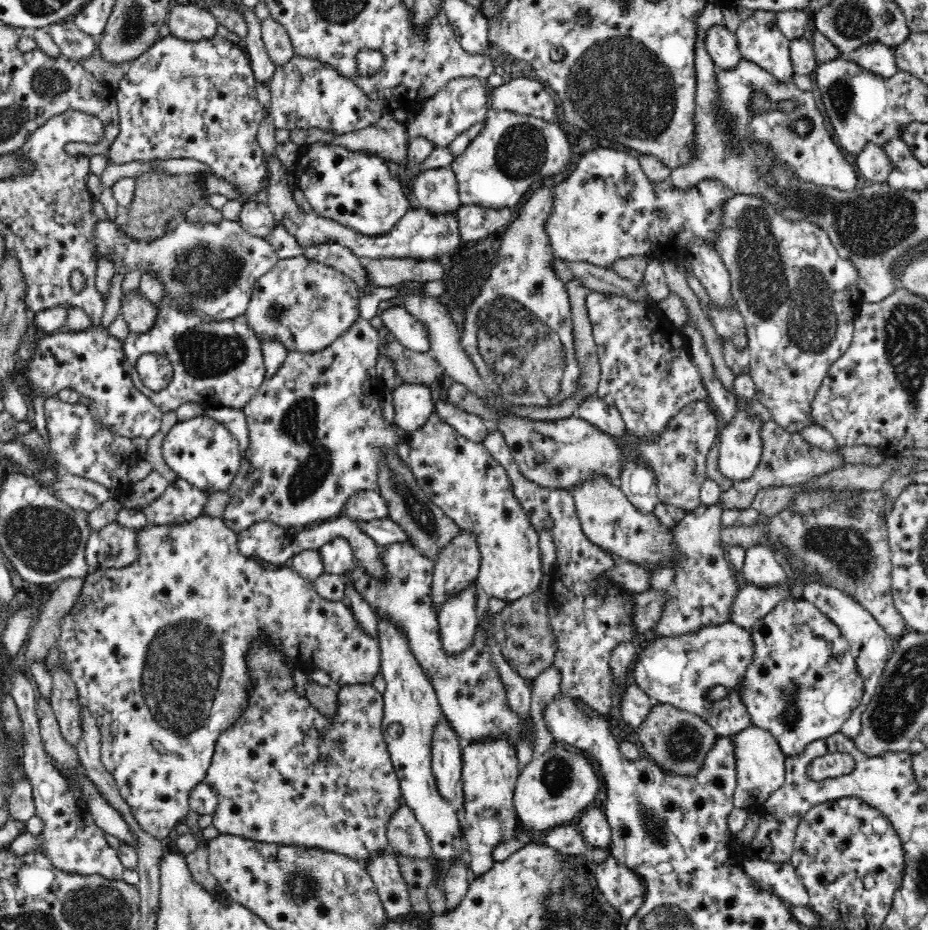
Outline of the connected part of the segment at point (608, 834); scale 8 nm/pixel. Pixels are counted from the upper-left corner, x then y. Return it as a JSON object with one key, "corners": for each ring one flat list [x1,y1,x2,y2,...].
{"corners":[[591,806,575,820,581,828,589,848,604,849,611,846,613,837,610,823,601,808]]}

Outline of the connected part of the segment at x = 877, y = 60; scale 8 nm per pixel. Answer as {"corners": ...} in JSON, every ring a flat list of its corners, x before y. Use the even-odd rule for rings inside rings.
{"corners":[[868,43,852,52,853,60,860,68,877,73,883,77,891,77,899,71,894,58,893,49,882,43]]}

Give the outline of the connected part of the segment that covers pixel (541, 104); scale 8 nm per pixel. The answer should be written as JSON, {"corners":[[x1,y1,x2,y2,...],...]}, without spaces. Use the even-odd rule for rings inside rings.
{"corners":[[514,77,488,94,489,109,528,114,557,122,556,105,541,81,529,77]]}

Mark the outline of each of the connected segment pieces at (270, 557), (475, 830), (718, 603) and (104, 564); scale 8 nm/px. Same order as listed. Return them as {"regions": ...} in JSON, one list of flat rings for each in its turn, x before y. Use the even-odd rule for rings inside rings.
{"regions":[[[342,515,334,518,328,518,326,521,319,521,310,526,298,528,297,531,285,533,278,523,270,520,259,520,253,522,250,528,236,534,237,543,240,551,244,555,258,558,264,564,272,564,274,567,280,567,290,557,302,552,303,550,318,550,324,543,334,540,335,538,344,538,350,543,351,553,355,562,366,571,373,582,388,582,389,566,384,563,384,555,382,555,381,546,376,543,376,539,370,536,368,531,362,529,362,525,358,521]],[[502,740,462,747,462,792,464,792,464,818,462,831,469,845,471,862,467,864,471,878,486,872,495,863,494,851,503,843,510,843,520,835,519,822,513,806,515,785,521,769,516,747]],[[700,504,698,508,687,512,684,518,673,527,674,537,676,537,676,543,678,543,678,549,680,549,680,558,676,562,677,568,672,571,670,569,650,568,651,572,653,572,652,587,668,593,668,599,670,599,670,602,664,606,666,610,664,610,662,620,654,626,653,630,657,638,665,636,677,637,679,634,697,629,700,625,704,626,728,621,727,610,731,600,734,600,737,594,738,582,733,575,732,566,728,561,726,548,720,535,722,511,723,508,719,504,714,504,714,506]],[[116,520,93,530,86,544,90,571,125,568,140,558,138,536,142,529,128,528]]]}

